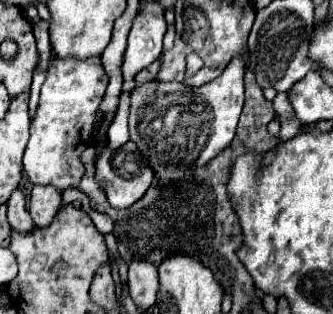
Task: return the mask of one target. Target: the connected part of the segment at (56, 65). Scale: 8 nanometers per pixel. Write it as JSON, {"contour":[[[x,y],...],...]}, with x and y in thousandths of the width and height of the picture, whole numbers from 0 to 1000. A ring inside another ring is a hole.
{"contour":[[[219,182],[195,188],[165,188],[141,213],[141,252],[123,277],[123,309],[117,309],[117,341],[111,360],[93,385],[93,443],[81,455],[75,494],[69,494],[69,538],[75,557],[87,564],[93,583],[105,589],[159,589],[177,608],[195,608],[207,596],[237,602],[243,557],[255,551],[255,525],[243,513],[243,487],[285,455],[285,366],[297,354],[303,315],[315,309],[315,283],[327,271],[321,232],[309,226],[303,188],[297,182],[267,182],[249,194],[231,194]]]}

